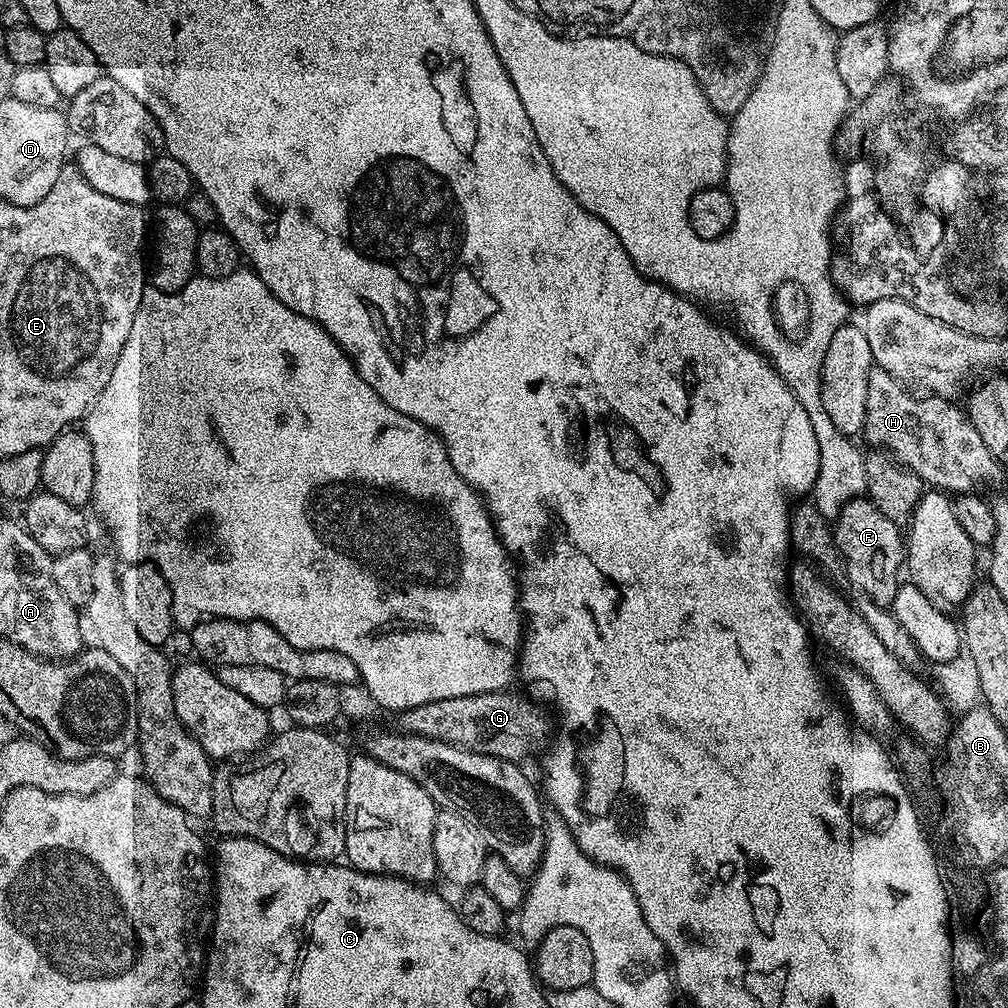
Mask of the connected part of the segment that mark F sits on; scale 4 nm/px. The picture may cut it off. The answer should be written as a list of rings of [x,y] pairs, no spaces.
[[[857,498],[842,506],[834,521],[834,535],[842,568],[848,571],[848,580],[861,592],[859,595],[891,609],[894,594],[898,594],[902,583],[900,572],[902,576],[906,564],[906,540],[901,525],[882,514],[869,498]]]

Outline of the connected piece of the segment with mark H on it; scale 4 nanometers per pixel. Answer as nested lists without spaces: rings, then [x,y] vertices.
[[[875,366],[869,370],[868,378],[862,436],[873,444],[873,449],[887,450],[896,463],[916,474],[925,485],[948,494],[976,492],[1002,475],[999,462],[986,450],[982,434],[974,430],[961,405],[959,408],[951,399],[931,394],[915,400],[901,381]]]

